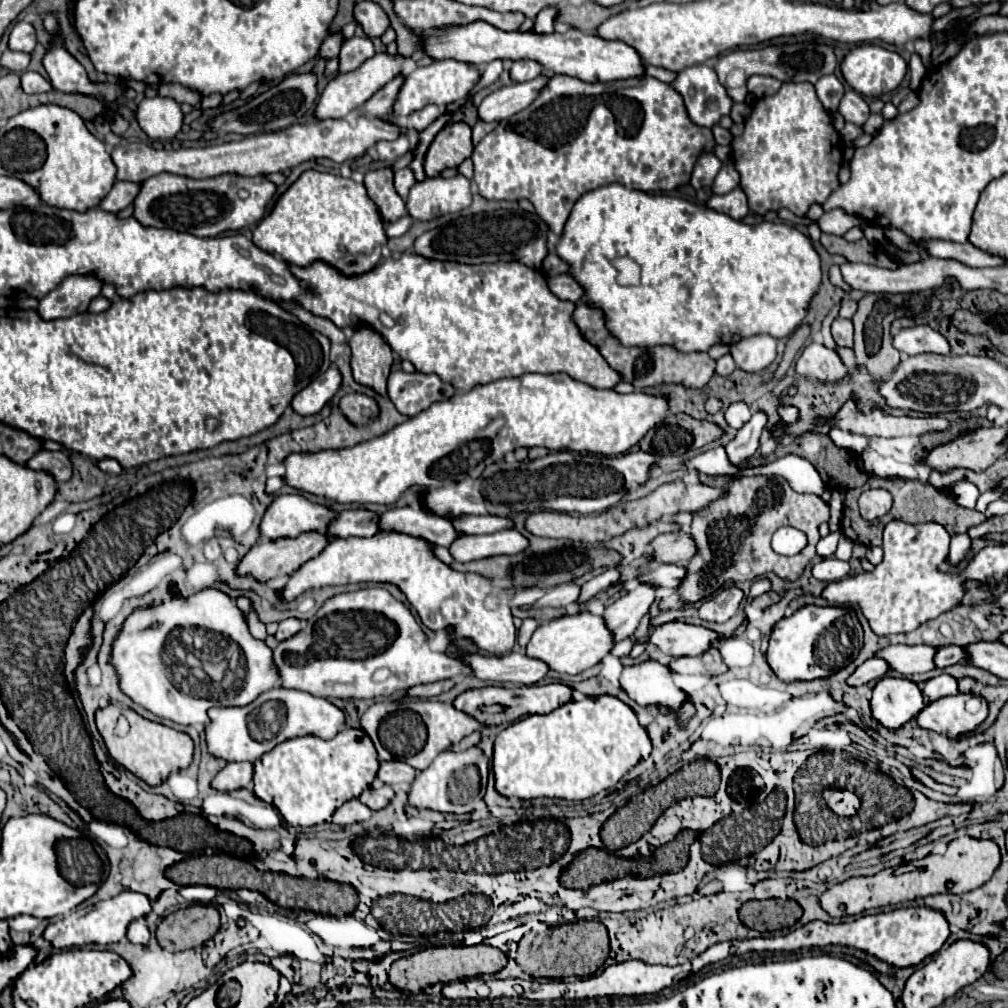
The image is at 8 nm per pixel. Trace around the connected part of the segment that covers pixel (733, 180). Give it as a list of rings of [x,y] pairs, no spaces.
[[[726,160],[724,166],[722,166],[722,170],[718,172],[714,184],[712,184],[712,190],[714,190],[714,194],[726,194],[726,192],[738,188],[738,184],[740,184],[740,176],[732,168],[732,162]]]

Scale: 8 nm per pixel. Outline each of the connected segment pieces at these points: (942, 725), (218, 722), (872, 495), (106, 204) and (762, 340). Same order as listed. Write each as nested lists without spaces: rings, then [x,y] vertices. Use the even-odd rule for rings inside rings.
[[[956,694],[956,696],[944,696],[942,700],[930,702],[918,716],[918,724],[922,728],[934,730],[938,734],[948,736],[964,736],[968,732],[974,732],[986,718],[988,718],[988,702],[980,698],[982,706],[978,712],[970,712],[966,708],[966,702],[972,698],[972,694]]]
[[[274,688],[254,700],[254,704],[246,708],[210,708],[210,726],[206,728],[206,742],[212,756],[222,758],[226,762],[254,762],[264,752],[272,750],[276,744],[296,738],[296,736],[318,736],[324,740],[334,738],[344,728],[344,712],[334,706],[326,698],[312,696],[302,690],[288,690],[288,688]],[[252,718],[256,718],[258,728],[252,728]]]
[[[864,490],[860,500],[860,514],[864,520],[882,518],[892,508],[892,496],[888,490]]]
[[[116,182],[112,186],[112,190],[108,192],[108,196],[100,202],[100,208],[106,212],[120,212],[124,208],[128,208],[134,200],[134,192],[138,192],[138,184],[130,184],[130,182]]]
[[[750,336],[730,348],[736,366],[744,372],[762,372],[776,360],[776,338]]]

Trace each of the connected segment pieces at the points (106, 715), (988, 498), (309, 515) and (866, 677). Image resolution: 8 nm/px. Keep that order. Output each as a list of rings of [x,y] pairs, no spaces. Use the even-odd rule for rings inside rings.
[[[108,706],[96,712],[96,726],[106,742],[106,748],[110,756],[122,764],[126,770],[130,770],[136,778],[144,780],[148,786],[160,786],[172,772],[178,772],[182,768],[188,768],[192,764],[194,754],[194,742],[188,734],[178,732],[174,728],[168,728],[164,724],[150,722],[136,714],[134,710],[122,710],[120,706]],[[120,716],[126,716],[130,722],[130,732],[126,736],[116,736],[114,726]]]
[[[992,488],[992,490],[982,492],[982,494],[980,494],[980,498],[978,498],[978,502],[976,502],[976,510],[978,510],[978,512],[984,512],[984,510],[986,510],[986,506],[988,506],[990,502],[998,500],[1004,492],[1006,492],[1004,488]]]
[[[286,494],[286,496],[278,496],[272,500],[272,504],[264,512],[264,518],[258,530],[260,530],[260,538],[268,538],[268,540],[296,538],[304,532],[324,532],[334,516],[336,514],[332,510],[306,500],[302,494]]]
[[[870,658],[862,666],[856,668],[856,672],[848,678],[848,684],[850,686],[862,686],[862,684],[868,684],[872,680],[880,680],[882,676],[888,674],[888,670],[890,670],[890,666],[886,660]]]

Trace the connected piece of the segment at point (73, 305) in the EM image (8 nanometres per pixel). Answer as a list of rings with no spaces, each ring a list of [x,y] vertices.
[[[74,274],[62,280],[62,284],[40,300],[38,312],[44,320],[70,318],[88,308],[90,300],[96,298],[104,282],[94,274]]]

